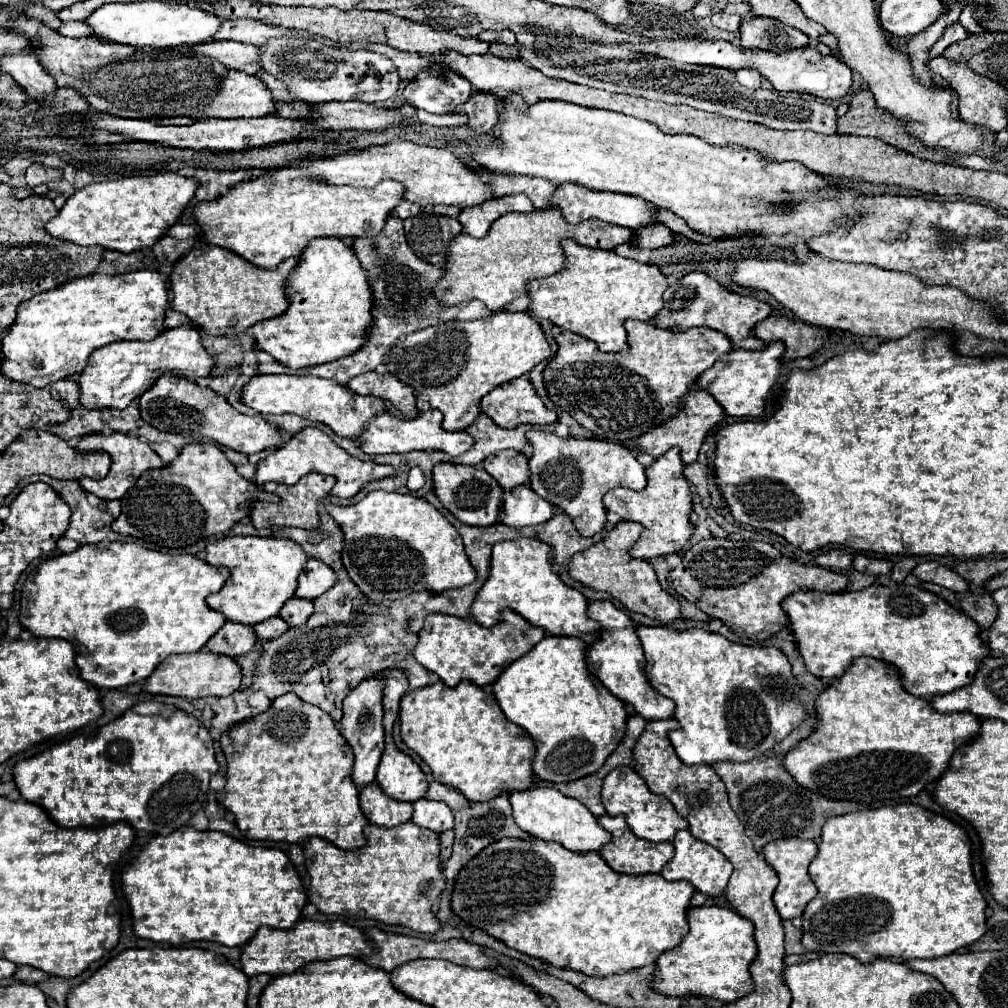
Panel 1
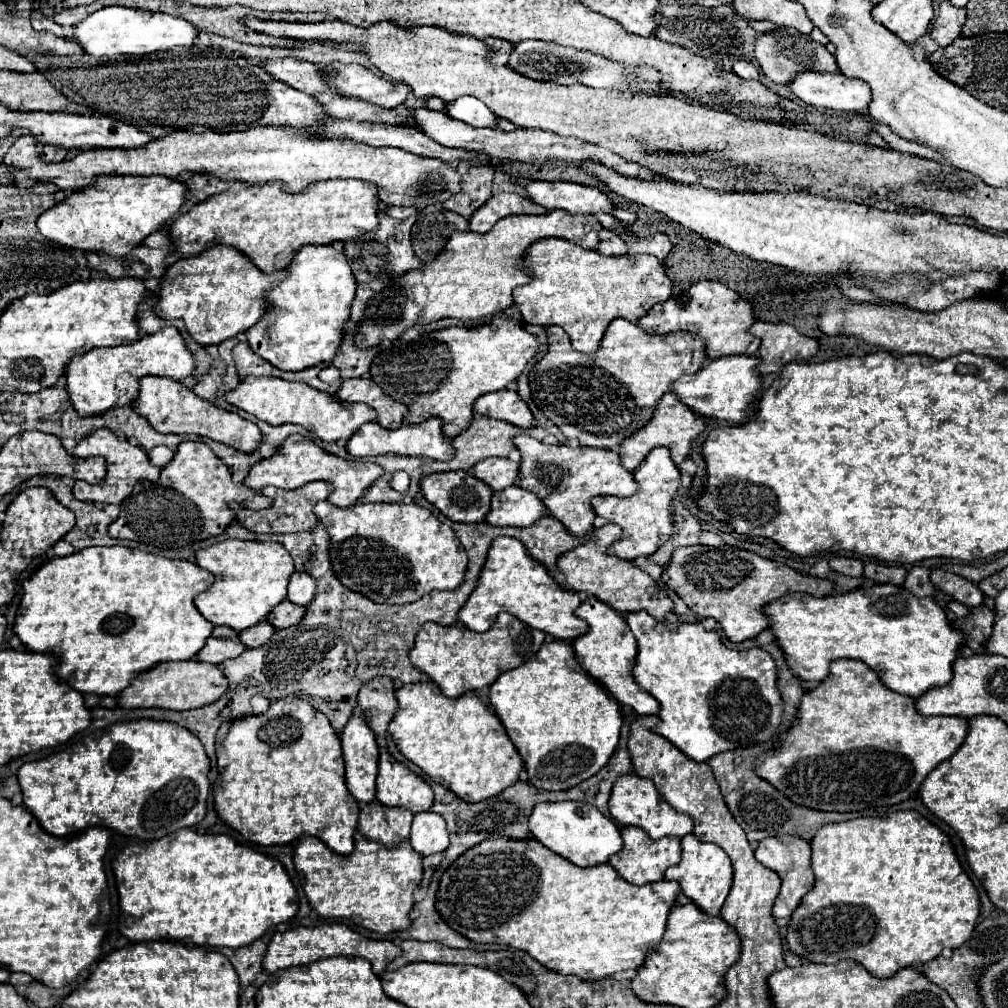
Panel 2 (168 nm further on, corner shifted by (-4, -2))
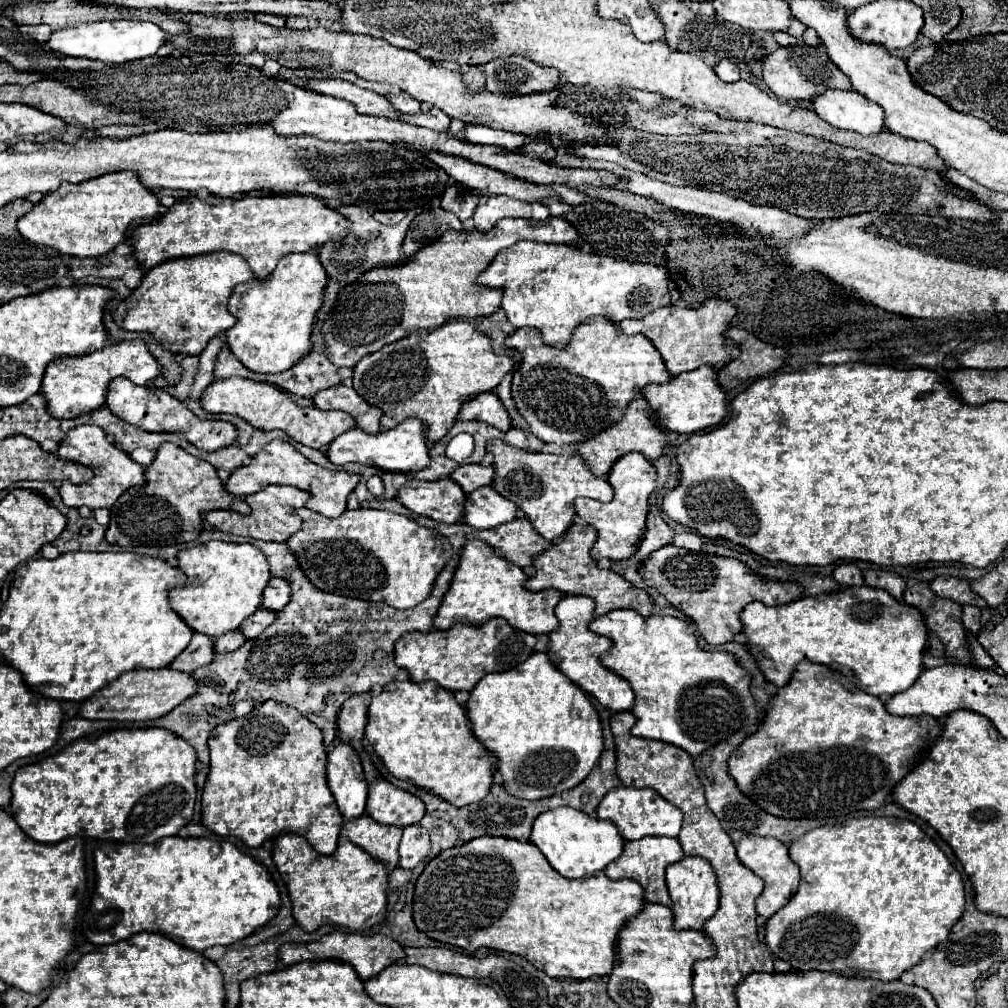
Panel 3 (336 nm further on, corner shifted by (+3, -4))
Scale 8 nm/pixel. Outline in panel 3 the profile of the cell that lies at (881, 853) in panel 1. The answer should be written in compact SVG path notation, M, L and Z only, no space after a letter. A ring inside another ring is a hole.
M867 816L849 818L843 824L835 824L835 826L819 826L815 830L807 832L805 836L801 836L799 840L795 840L789 846L789 856L801 868L801 886L799 886L797 894L791 898L791 902L787 902L777 914L773 914L767 920L765 940L767 940L769 950L777 958L789 962L795 970L801 970L801 972L841 970L841 974L855 974L855 976L859 974L859 976L867 976L873 980L891 982L891 980L899 978L905 970L919 964L921 958L925 956L925 952L929 952L935 946L939 946L941 942L945 942L951 934L951 928L957 924L957 920L963 916L963 910L965 910L965 890L963 890L961 874L945 858L945 854L937 848L937 844L915 822L911 822L907 818Z

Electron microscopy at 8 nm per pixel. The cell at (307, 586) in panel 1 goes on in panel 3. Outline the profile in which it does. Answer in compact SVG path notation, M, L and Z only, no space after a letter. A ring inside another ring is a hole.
M273 578L267 584L267 592L263 592L263 608L279 612L291 602L291 584L283 578Z

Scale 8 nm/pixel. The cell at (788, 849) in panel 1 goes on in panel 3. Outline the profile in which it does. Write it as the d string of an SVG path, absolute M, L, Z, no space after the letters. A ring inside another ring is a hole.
M745 836L739 844L737 844L737 856L739 860L749 868L753 870L759 878L763 878L765 882L765 890L763 894L759 896L759 902L757 902L757 912L759 916L765 916L765 918L771 918L775 912L779 912L797 892L799 884L801 884L801 872L799 872L799 866L791 860L789 856L789 850L783 842L775 840L775 838L759 838L759 836Z

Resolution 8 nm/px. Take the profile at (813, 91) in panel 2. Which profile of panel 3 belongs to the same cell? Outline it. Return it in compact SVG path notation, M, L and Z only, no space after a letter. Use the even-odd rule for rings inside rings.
M827 88L823 94L811 98L811 106L819 118L837 128L861 132L863 136L883 130L881 106L859 92Z

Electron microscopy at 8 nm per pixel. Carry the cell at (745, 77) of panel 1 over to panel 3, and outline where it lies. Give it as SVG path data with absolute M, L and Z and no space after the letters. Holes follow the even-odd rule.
M721 60L721 62L715 66L715 72L717 72L717 76L719 76L723 82L737 82L737 80L741 80L739 68L737 68L733 62L729 62L729 60Z

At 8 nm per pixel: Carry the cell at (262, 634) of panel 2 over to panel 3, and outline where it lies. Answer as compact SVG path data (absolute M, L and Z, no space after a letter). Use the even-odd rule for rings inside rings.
M237 628L235 632L227 632L219 638L215 638L215 652L217 654L225 654L225 652L233 652L237 648L241 648L247 642L247 638L243 636L243 632Z

